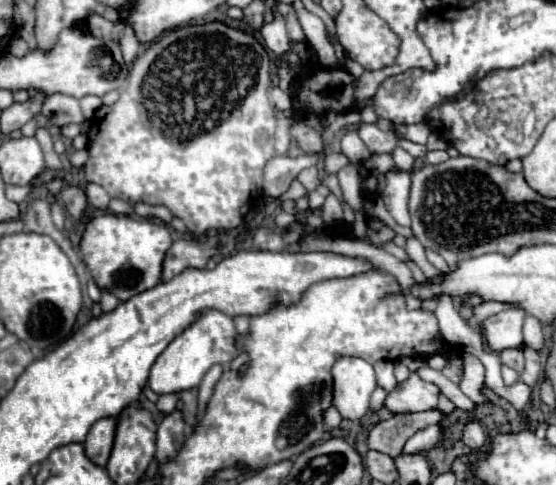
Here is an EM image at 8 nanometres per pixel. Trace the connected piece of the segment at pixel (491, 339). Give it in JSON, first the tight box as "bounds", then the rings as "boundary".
{"bounds":[484,308,526,352],"boundary":[[[520,308],[504,310],[496,316],[490,316],[484,320],[484,338],[488,340],[488,346],[496,352],[506,348],[520,348],[524,344],[522,326],[524,326],[526,312]]]}

